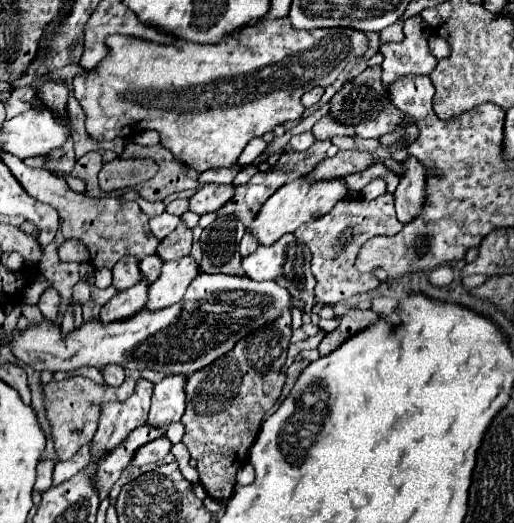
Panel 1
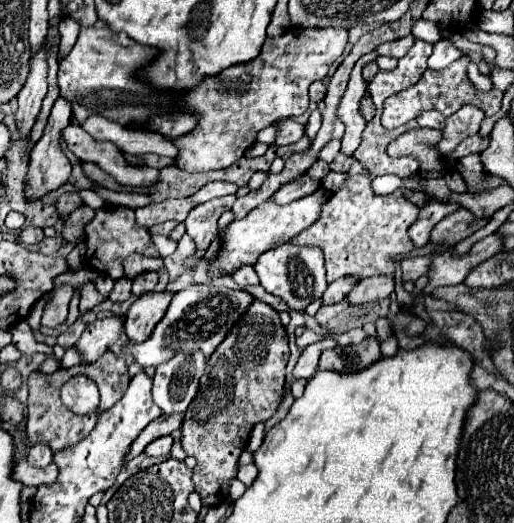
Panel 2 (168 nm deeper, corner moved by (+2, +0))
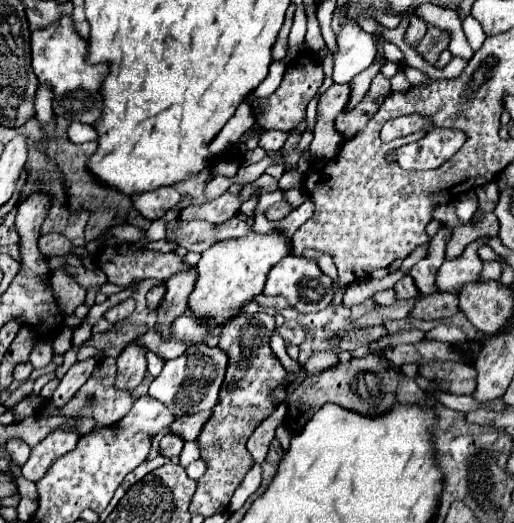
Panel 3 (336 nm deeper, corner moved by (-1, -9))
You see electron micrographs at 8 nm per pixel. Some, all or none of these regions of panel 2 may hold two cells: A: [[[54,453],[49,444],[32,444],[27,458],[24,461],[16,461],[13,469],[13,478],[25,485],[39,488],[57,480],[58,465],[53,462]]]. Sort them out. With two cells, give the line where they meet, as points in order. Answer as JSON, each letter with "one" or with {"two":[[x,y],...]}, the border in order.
{"A":{"two":[[25,460],[35,467],[42,467],[52,462]]}}

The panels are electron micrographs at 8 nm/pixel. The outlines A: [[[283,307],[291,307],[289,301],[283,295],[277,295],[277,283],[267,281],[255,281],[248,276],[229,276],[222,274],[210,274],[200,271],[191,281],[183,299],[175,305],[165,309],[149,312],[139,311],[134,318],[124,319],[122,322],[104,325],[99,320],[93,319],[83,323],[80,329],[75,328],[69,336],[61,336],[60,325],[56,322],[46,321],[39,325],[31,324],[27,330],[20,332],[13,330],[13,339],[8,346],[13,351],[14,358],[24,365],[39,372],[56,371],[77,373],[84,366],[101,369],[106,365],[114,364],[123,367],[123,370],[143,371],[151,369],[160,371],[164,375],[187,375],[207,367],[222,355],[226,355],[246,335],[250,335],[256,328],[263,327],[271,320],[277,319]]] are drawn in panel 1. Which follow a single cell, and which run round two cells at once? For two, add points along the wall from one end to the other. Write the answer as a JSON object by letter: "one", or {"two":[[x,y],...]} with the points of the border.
{"A":"one"}

